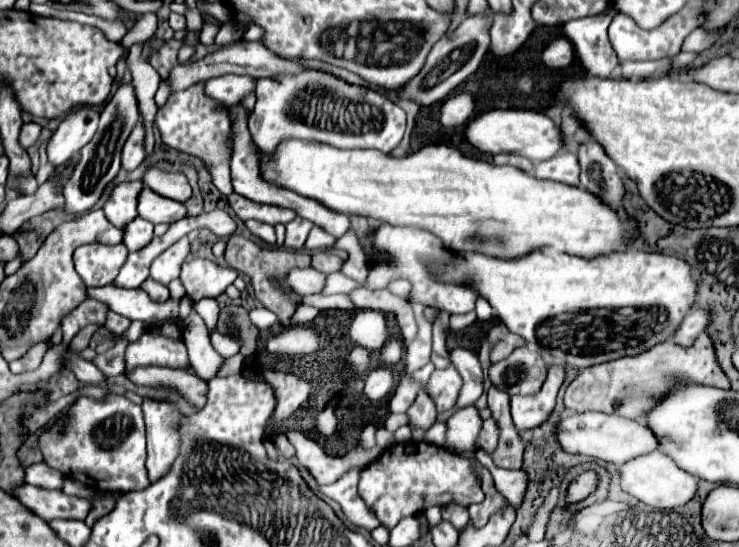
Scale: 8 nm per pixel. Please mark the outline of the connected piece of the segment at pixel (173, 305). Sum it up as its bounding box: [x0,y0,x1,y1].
[89,284,179,324]

